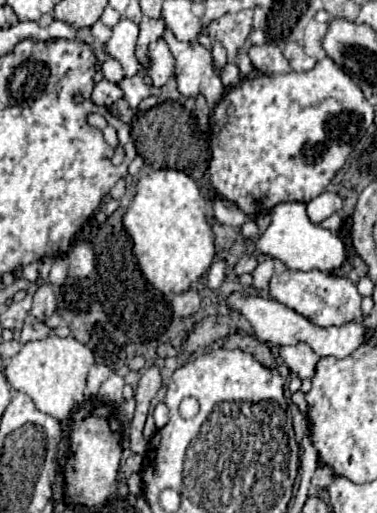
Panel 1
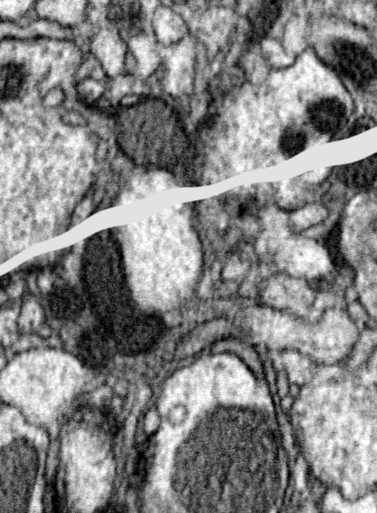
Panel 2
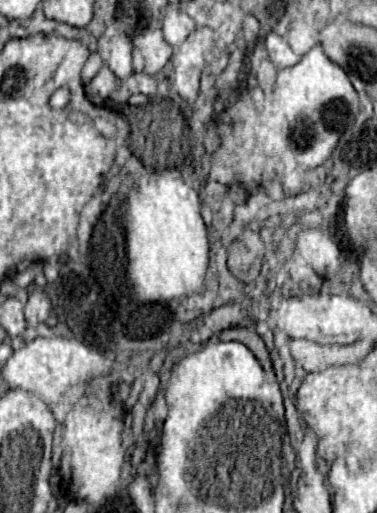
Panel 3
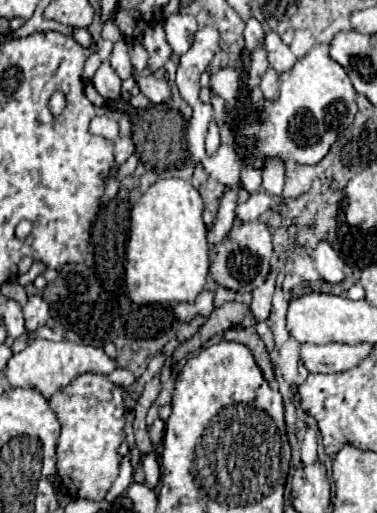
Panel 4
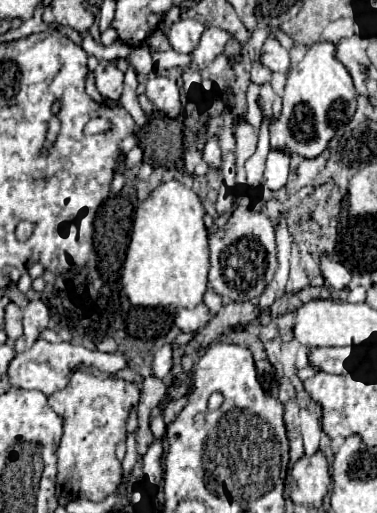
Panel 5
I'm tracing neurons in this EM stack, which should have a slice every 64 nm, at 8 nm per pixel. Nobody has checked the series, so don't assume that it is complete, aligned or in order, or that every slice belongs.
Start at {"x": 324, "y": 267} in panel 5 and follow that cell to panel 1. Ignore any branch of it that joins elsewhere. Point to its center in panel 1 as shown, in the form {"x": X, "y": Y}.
{"x": 291, "y": 237}

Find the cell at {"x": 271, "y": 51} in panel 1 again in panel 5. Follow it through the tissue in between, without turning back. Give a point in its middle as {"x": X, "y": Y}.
{"x": 271, "y": 104}

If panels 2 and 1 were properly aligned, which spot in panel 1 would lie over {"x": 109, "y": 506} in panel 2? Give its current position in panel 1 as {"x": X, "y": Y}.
{"x": 119, "y": 496}

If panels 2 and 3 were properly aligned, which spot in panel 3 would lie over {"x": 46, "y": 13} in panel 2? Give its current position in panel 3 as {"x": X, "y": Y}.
{"x": 52, "y": 13}

